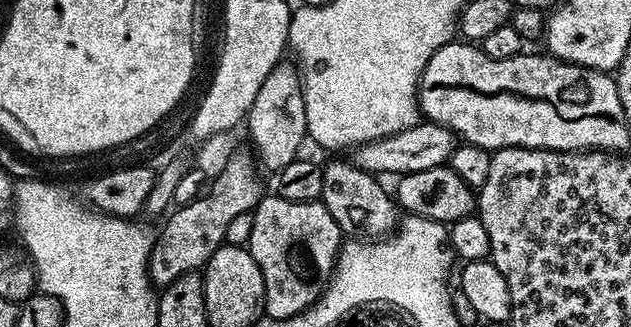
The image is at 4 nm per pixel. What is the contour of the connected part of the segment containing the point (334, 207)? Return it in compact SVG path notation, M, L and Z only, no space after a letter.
M351 160L332 161L323 166L322 195L326 211L338 223L341 234L348 239L379 241L391 234L398 225L398 206L390 199L390 193L379 185L377 178L365 169L353 165Z

